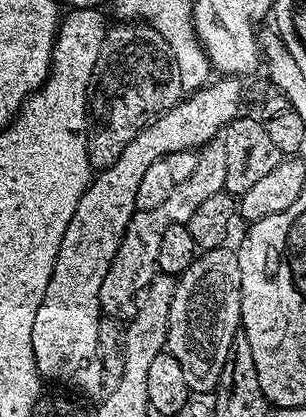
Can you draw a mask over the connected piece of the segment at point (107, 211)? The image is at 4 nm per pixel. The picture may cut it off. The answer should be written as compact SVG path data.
M228 76L218 80L222 81L207 83L203 89L189 94L178 104L173 105L167 113L156 118L148 127L141 129L136 139L132 139L132 143L124 147L120 159L116 159L116 163L101 170L91 180L84 195L80 195L80 203L76 203L72 223L68 223L68 231L64 231L64 239L60 239L60 255L56 255L56 267L52 267L52 279L48 279L48 291L44 291L44 299L36 311L36 323L32 323L32 355L36 355L38 375L43 382L55 381L56 384L63 385L66 389L75 389L86 397L97 398L102 393L98 324L102 322L104 314L100 307L100 283L104 283L104 275L108 275L108 267L112 267L112 259L116 259L116 251L124 239L124 231L136 211L136 191L148 167L152 167L152 163L156 163L159 159L165 159L172 152L201 149L209 141L215 140L226 126L239 116L243 82Z

